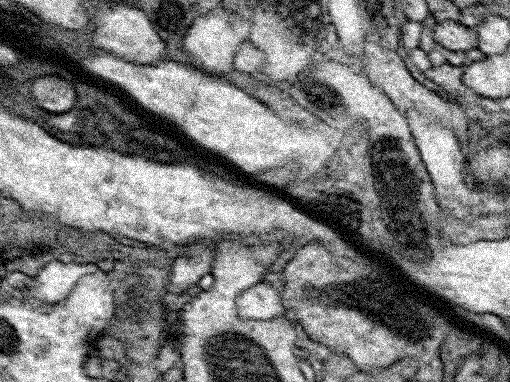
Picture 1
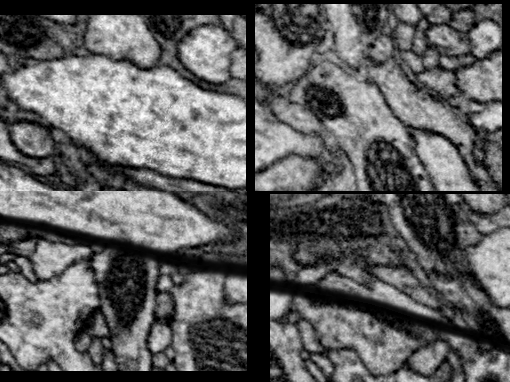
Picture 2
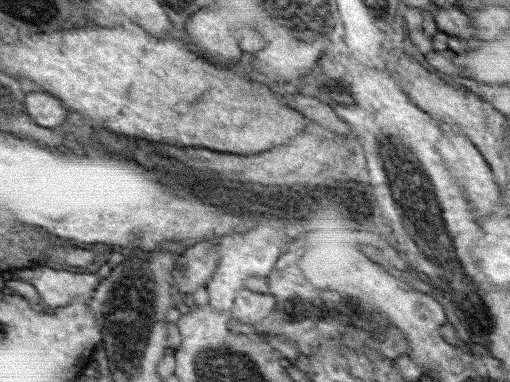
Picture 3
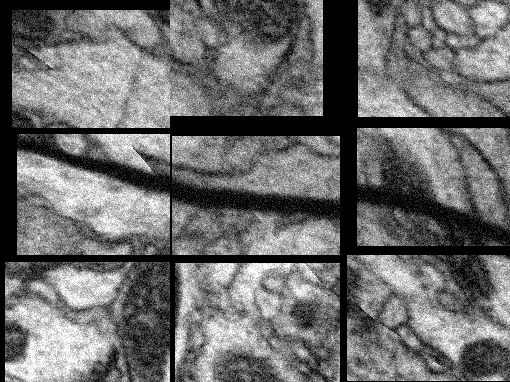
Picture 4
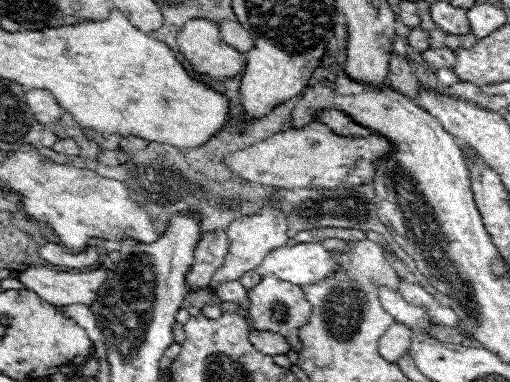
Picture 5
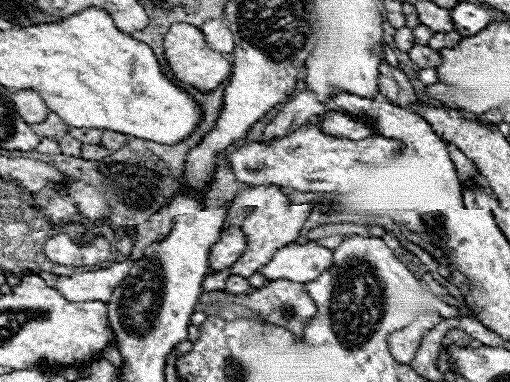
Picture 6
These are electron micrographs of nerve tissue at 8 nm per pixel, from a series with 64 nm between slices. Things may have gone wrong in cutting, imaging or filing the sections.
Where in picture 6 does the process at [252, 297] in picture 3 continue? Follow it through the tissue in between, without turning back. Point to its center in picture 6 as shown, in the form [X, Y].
[238, 287]

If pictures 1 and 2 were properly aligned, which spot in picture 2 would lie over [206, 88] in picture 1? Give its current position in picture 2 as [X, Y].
[204, 96]

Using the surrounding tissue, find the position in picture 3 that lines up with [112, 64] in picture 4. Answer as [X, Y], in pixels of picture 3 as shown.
[117, 48]

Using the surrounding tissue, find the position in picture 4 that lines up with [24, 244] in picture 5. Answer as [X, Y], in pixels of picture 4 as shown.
[59, 239]

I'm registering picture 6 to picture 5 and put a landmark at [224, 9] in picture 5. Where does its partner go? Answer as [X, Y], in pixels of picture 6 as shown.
[212, 9]

